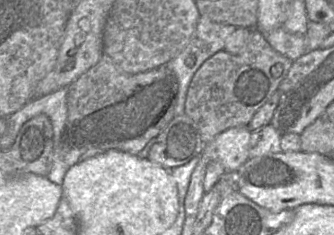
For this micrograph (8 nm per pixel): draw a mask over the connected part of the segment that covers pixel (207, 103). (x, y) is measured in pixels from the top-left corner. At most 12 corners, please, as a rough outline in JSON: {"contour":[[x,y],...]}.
{"contour":[[256,27],[191,80],[203,143],[247,126],[292,62]]}

